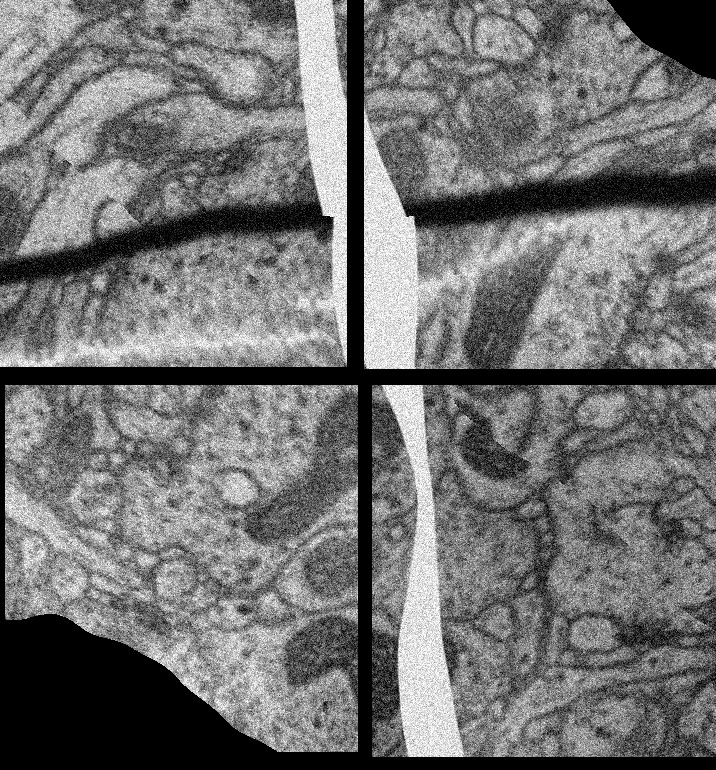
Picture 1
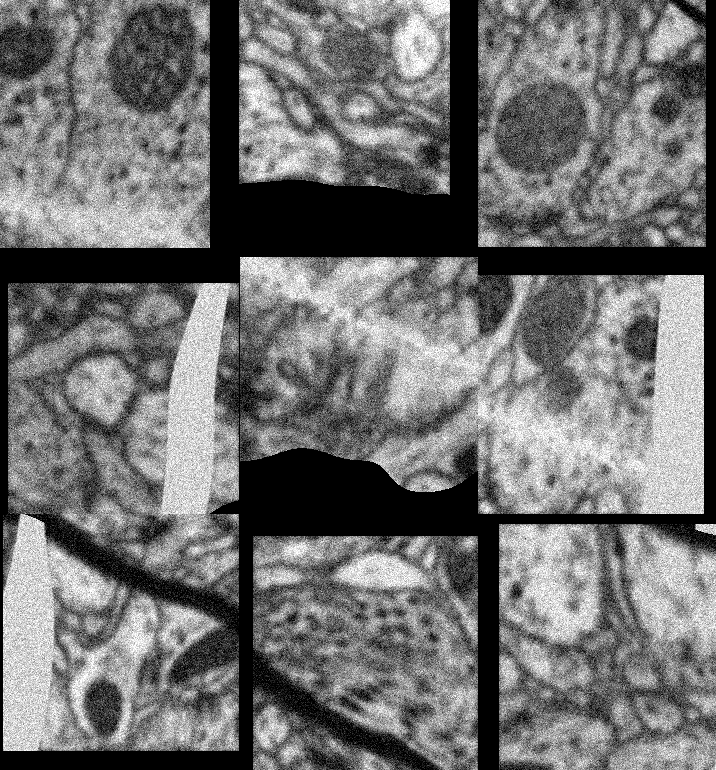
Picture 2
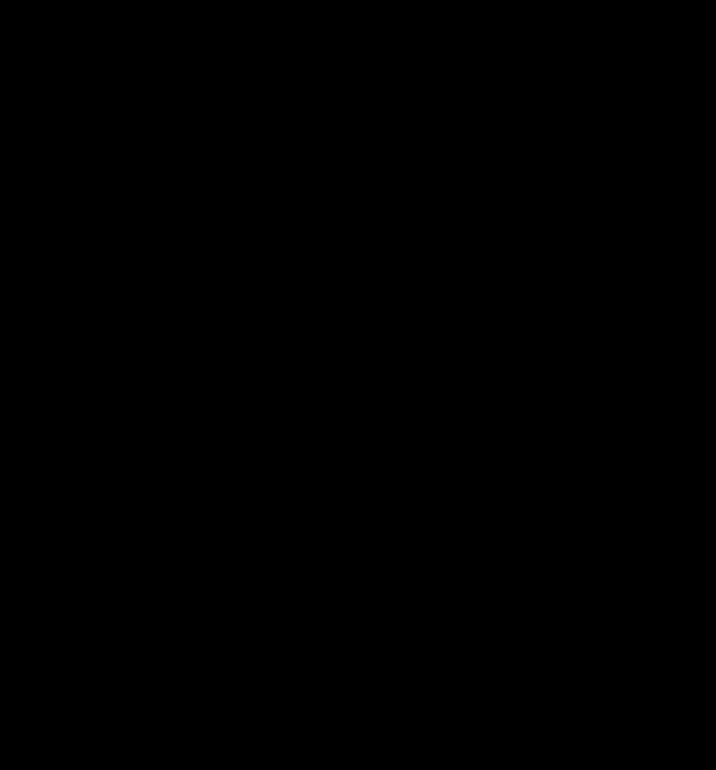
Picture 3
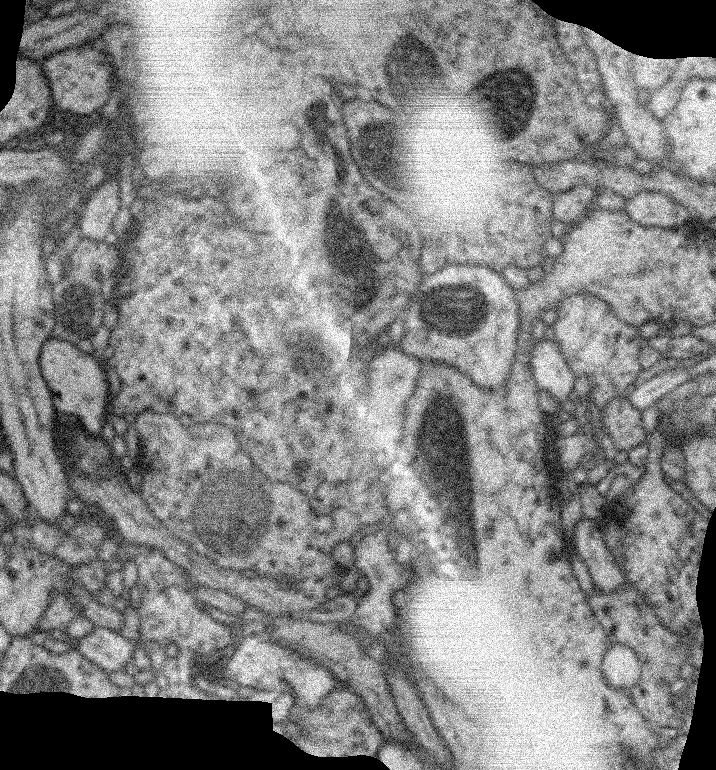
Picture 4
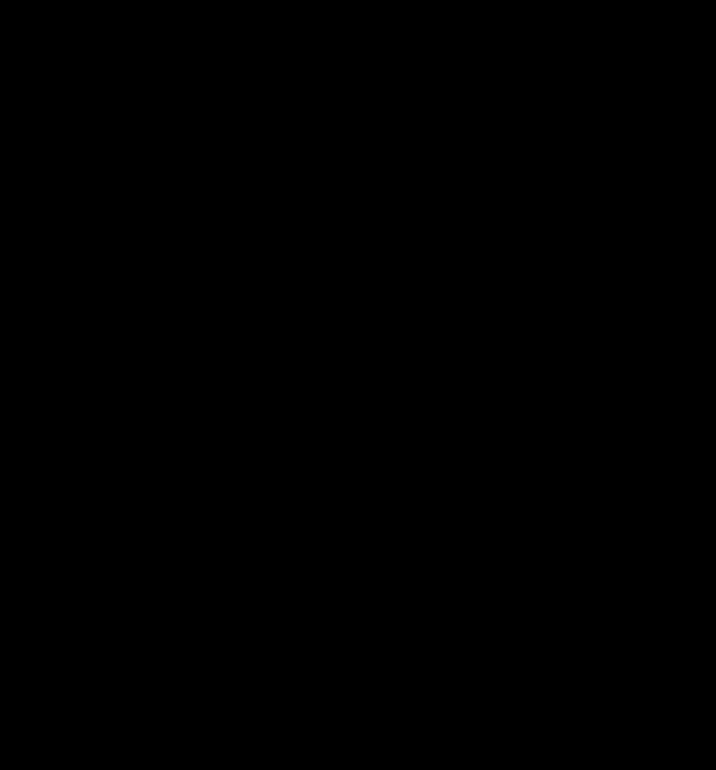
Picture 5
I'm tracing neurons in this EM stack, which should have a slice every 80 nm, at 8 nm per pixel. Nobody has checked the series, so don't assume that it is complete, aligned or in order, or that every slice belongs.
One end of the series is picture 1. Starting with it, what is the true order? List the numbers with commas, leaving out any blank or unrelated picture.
1, 4, 2

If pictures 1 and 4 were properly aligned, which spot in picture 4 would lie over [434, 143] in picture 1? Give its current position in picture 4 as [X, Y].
[254, 551]

